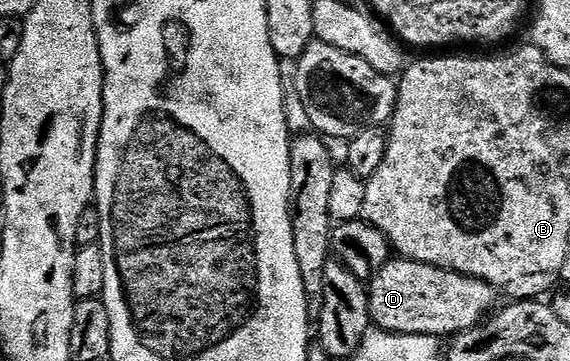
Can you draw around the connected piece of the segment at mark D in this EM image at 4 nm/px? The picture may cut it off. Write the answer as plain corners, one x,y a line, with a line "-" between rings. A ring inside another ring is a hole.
400,257
390,258
376,277
368,280
367,290
372,326
396,335
461,335
484,323
495,307
495,288
490,283

